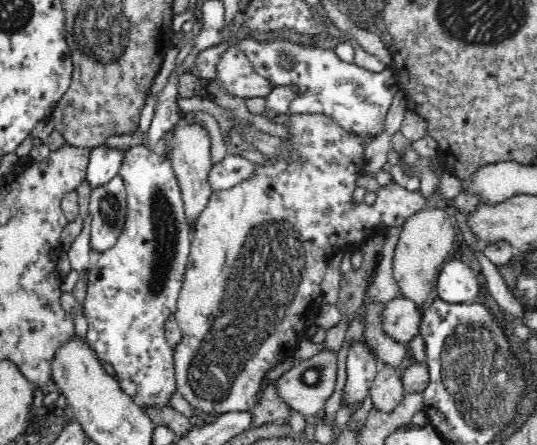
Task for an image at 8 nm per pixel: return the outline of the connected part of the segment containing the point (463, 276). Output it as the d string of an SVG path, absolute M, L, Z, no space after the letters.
M459 257L449 259L441 267L437 278L437 291L440 300L452 304L471 304L480 290L476 274Z

